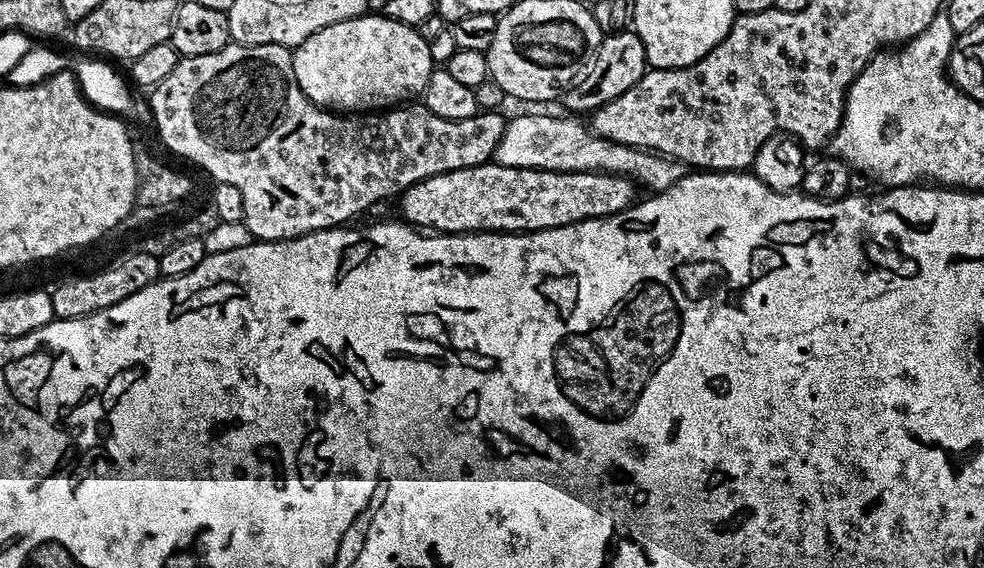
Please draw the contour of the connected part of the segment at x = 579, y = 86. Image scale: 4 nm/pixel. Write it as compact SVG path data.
M634 30L627 32L613 32L605 35L600 42L600 49L596 52L596 59L590 67L563 93L562 101L572 114L585 112L591 114L606 102L618 98L618 94L626 94L634 82L644 77L649 67L646 58L646 46L642 46L642 38Z

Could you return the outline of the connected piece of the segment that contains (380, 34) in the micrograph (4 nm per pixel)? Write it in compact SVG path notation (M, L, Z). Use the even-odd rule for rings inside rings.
M365 14L334 26L326 26L301 44L292 53L294 78L302 86L302 94L325 110L343 110L348 114L371 114L377 110L387 110L401 102L411 101L423 93L430 74L434 71L428 41L422 38L419 30L392 20L383 14Z

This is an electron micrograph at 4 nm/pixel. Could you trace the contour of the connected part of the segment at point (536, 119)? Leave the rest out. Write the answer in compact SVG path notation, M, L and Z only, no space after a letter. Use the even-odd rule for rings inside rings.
M516 116L513 120L511 117L504 125L502 142L498 142L496 147L495 163L511 168L537 168L547 172L610 172L614 176L628 177L641 189L652 188L648 190L653 193L665 192L675 180L680 179L682 168L677 161L642 148L631 148L625 144L612 142L597 136L587 123L579 124L576 121L579 119L564 116Z

